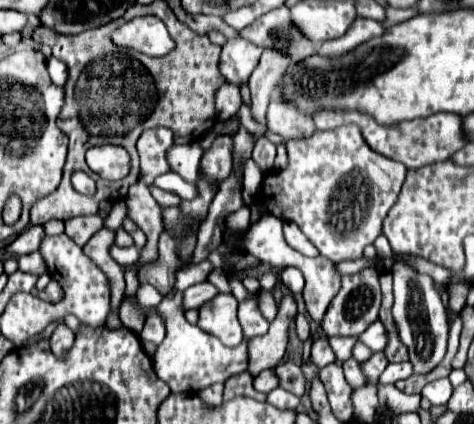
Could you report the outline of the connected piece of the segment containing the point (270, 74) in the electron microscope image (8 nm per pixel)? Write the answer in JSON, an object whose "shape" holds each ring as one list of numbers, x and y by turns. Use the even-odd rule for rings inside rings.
{"shape":[[263,50,261,62,255,68,255,72,249,78,251,88,251,112,257,122,265,124,265,112,269,106,269,96,277,88,277,82,281,80,283,72,289,68,287,56,279,50]]}

